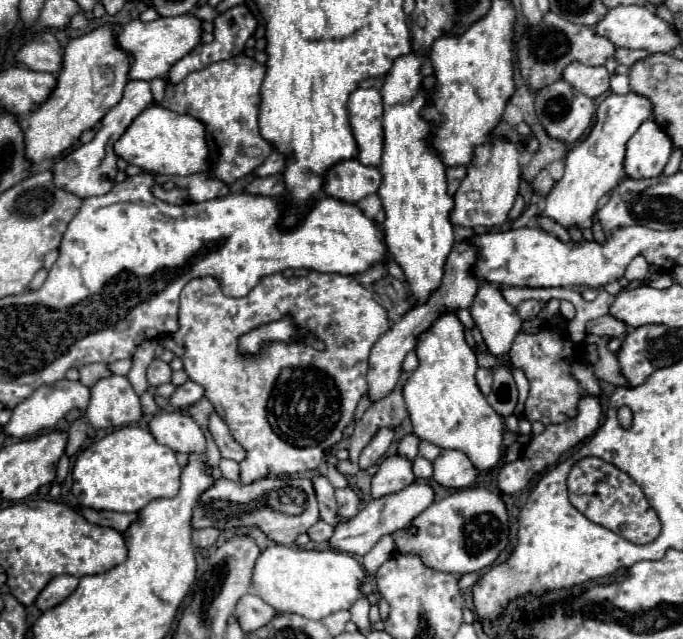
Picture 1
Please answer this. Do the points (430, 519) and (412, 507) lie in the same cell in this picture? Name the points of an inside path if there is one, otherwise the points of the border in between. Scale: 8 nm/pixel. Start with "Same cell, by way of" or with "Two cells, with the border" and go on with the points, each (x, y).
Two cells, with the border (394, 535), (399, 530), (408, 528), (411, 522), (417, 516), (420, 516), (434, 501)

